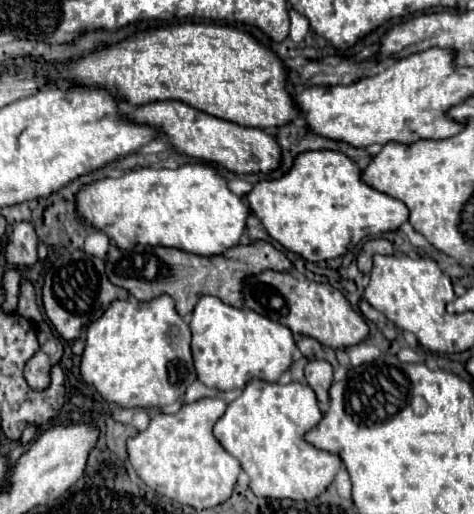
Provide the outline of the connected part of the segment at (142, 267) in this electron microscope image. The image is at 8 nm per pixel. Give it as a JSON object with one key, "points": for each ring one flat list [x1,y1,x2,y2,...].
{"points":[[257,242,249,246,235,246,225,250,219,256,203,258,197,254,187,254,177,248,163,248,163,246,139,246,141,250,119,250,115,246,109,246,109,254,105,258,105,270,109,282,113,282,119,288,125,288,131,296,135,296,141,302,153,300,159,294,169,294,175,300,177,312,181,316,189,314,193,306,197,304,199,296,211,294,223,300,229,306,241,308,243,306,243,294,241,294,241,282,249,274,263,272,267,268,285,272,293,264,283,256,279,250,275,250,267,242]]}

